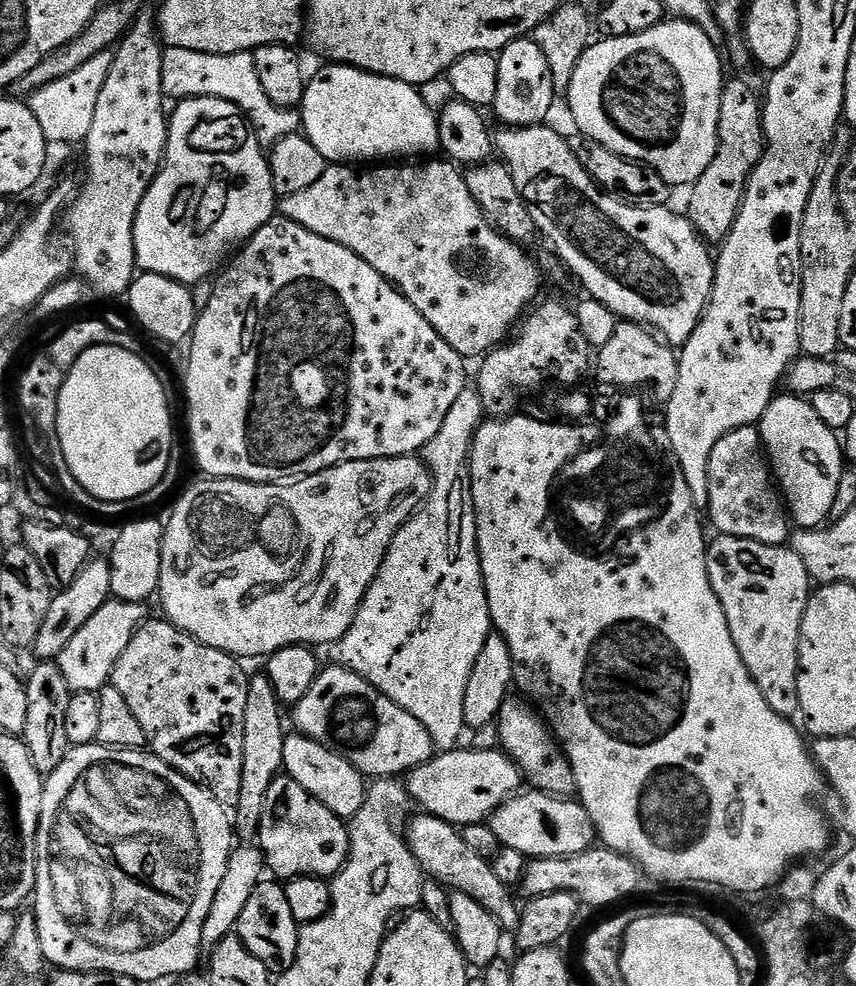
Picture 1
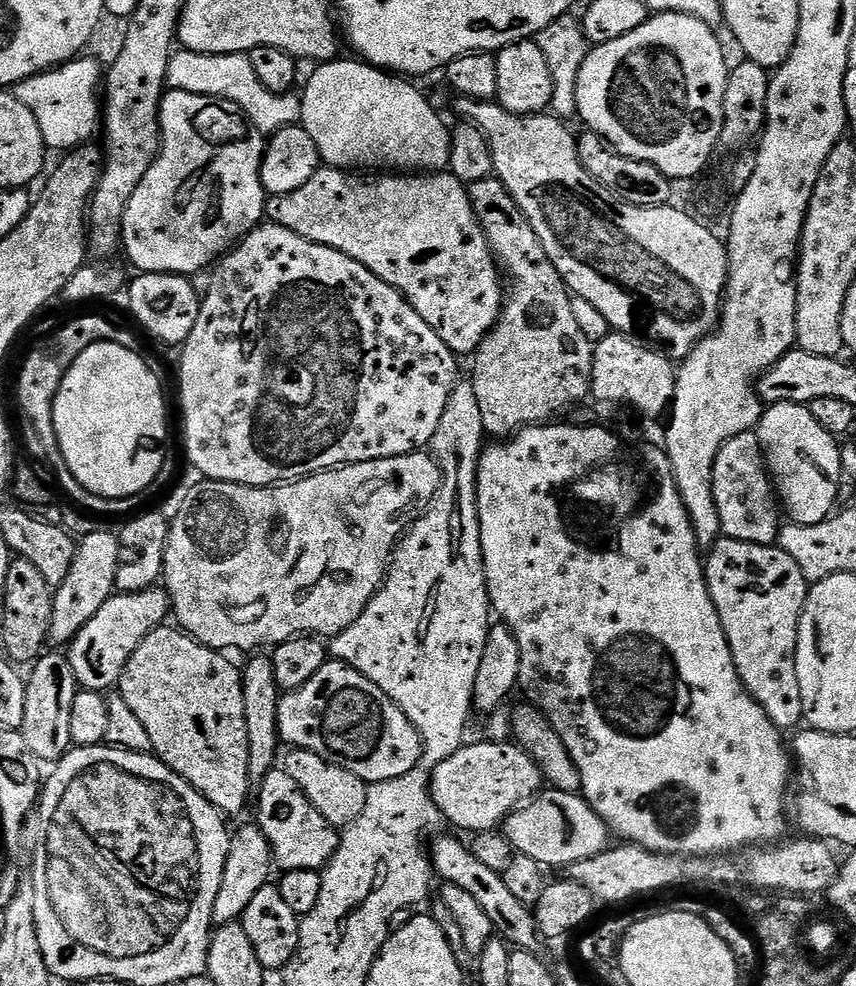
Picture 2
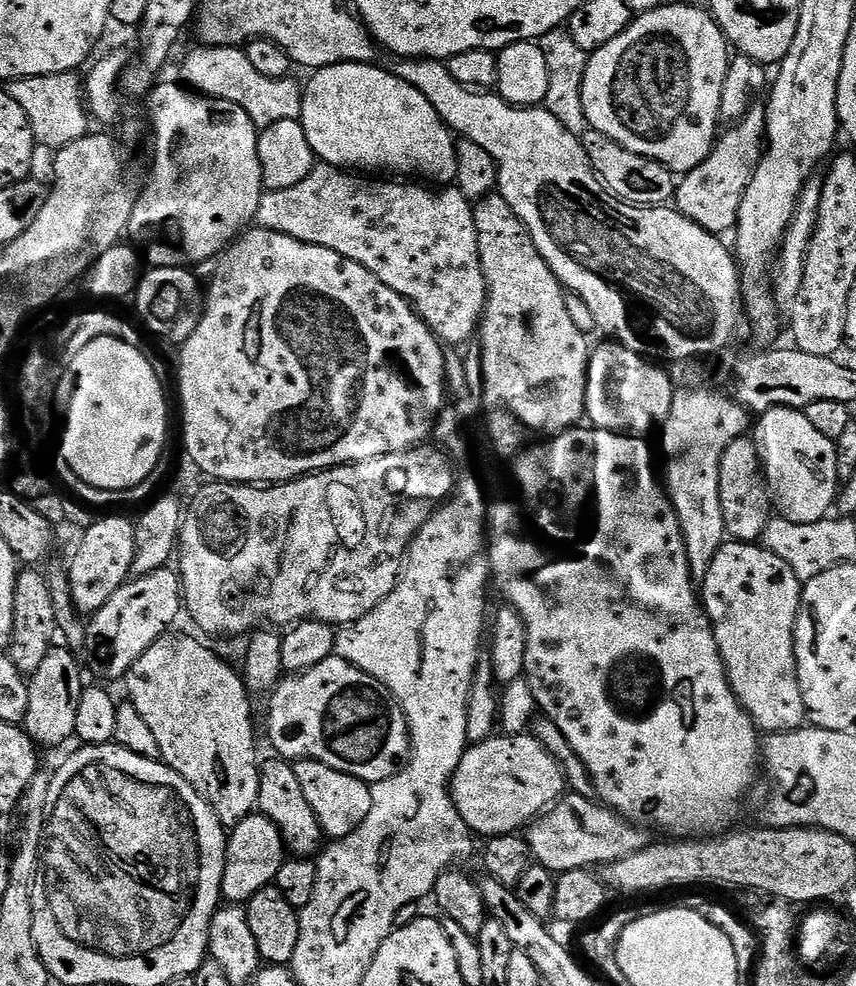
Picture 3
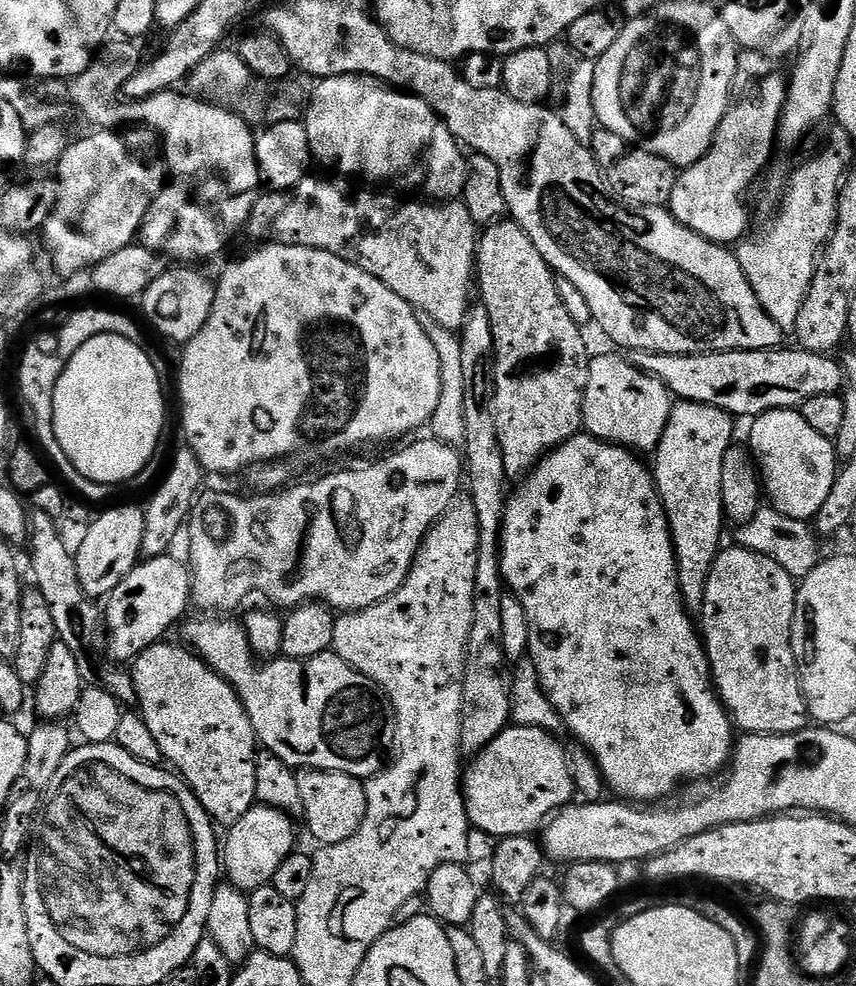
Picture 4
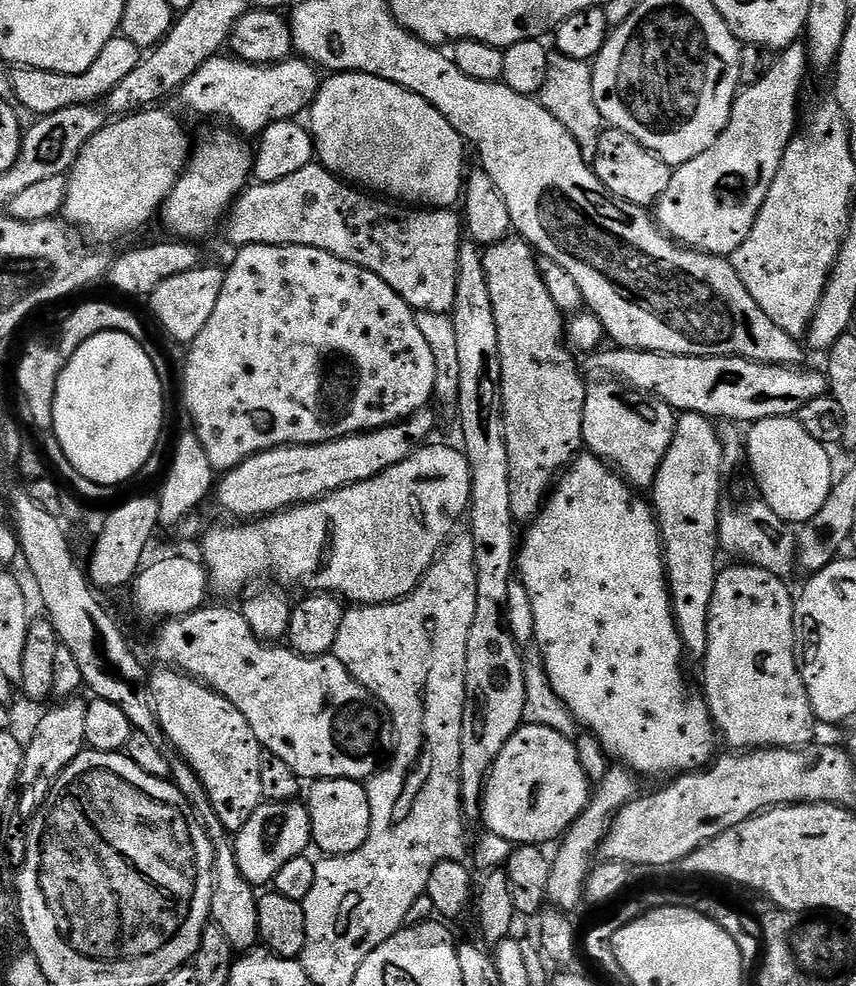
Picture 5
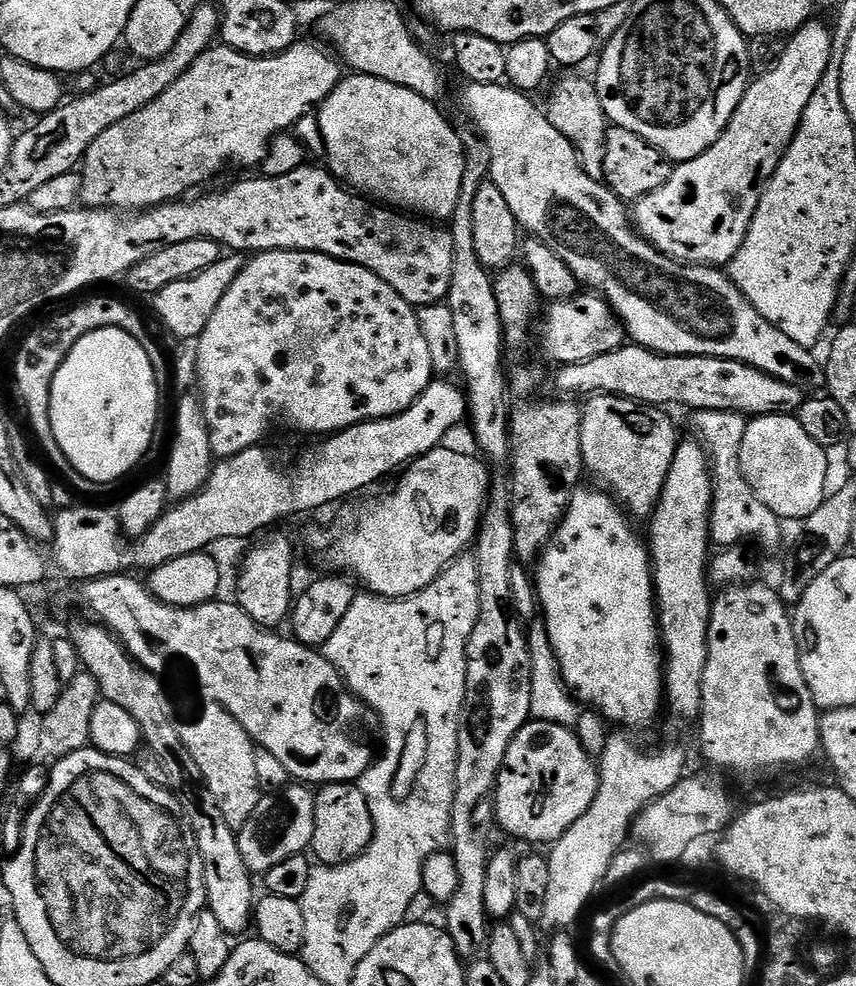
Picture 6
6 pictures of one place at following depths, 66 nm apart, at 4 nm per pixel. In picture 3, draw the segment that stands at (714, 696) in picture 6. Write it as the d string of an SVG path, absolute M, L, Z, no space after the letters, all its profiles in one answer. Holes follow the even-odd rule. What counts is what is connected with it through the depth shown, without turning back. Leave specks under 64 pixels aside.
M725 542L702 581L702 603L726 670L726 678L738 702L748 711L761 733L789 732L805 723L806 713L796 669L796 619L802 581L768 548L756 542Z

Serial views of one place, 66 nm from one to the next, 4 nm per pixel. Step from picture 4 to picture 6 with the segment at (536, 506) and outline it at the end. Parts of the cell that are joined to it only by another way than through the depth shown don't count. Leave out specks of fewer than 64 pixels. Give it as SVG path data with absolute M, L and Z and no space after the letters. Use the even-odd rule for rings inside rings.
M577 487L568 500L564 517L534 568L538 608L542 616L544 612L542 625L549 634L560 676L581 705L599 714L609 725L648 728L660 708L662 712L665 699L664 654L650 548L640 541L639 534L632 529L633 521L607 491L584 487Z

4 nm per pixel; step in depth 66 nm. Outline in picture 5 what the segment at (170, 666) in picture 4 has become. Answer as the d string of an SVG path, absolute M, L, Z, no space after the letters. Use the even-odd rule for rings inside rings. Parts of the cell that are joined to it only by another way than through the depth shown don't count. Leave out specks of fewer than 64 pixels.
M167 666L159 670L161 672L156 672L153 676L151 673L147 686L160 729L164 731L164 737L180 752L183 760L196 771L212 800L212 809L218 822L222 822L225 833L238 833L242 826L246 826L250 814L254 814L254 810L258 810L264 800L262 782L258 779L258 762L262 751L258 738L254 730L250 730L250 722L246 722L246 718L242 718L242 714L222 694L179 670Z

